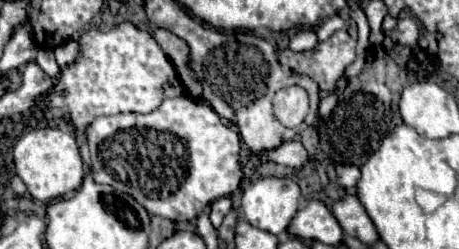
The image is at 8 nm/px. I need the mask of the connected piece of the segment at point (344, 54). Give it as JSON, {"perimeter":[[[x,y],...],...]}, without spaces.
{"perimeter":[[[340,29],[328,41],[318,43],[312,51],[292,53],[290,49],[284,49],[278,59],[292,71],[310,75],[320,85],[320,89],[328,93],[336,89],[336,81],[354,61],[354,49],[356,41],[346,33],[346,29]]]}

